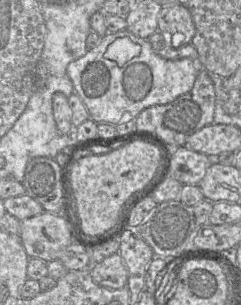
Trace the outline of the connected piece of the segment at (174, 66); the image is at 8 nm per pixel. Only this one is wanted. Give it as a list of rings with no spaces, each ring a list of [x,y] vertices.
[[[125,29],[103,36],[97,46],[68,64],[67,74],[90,119],[96,123],[118,125],[135,120],[148,107],[168,104],[189,92],[202,69],[201,64],[191,58],[162,58],[154,52],[147,39]]]

